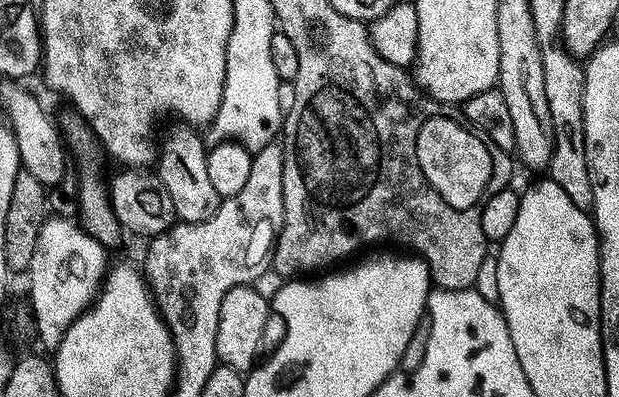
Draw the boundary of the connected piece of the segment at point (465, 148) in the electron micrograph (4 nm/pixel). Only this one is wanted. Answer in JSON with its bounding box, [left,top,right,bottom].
[417,115,492,210]

